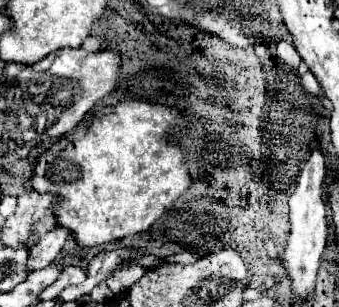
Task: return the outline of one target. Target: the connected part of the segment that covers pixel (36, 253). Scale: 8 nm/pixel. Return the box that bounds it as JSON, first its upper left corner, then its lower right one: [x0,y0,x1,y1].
[28,227,72,271]

